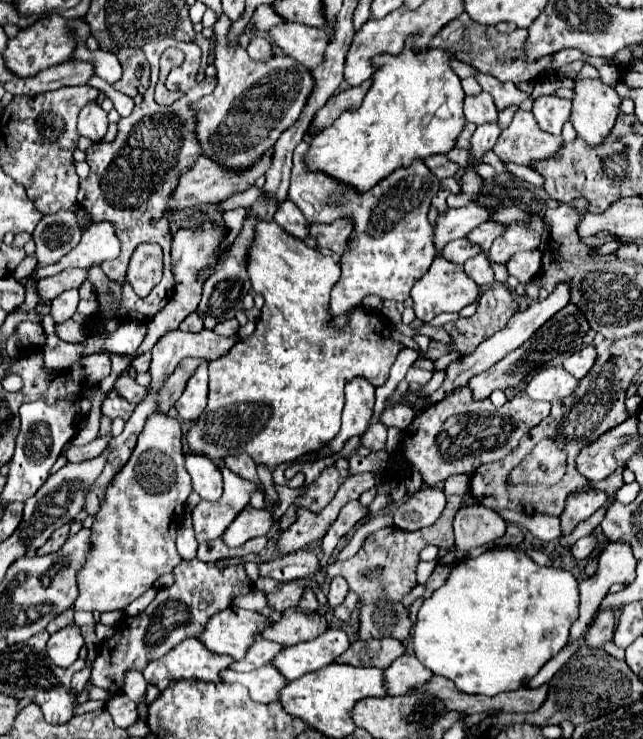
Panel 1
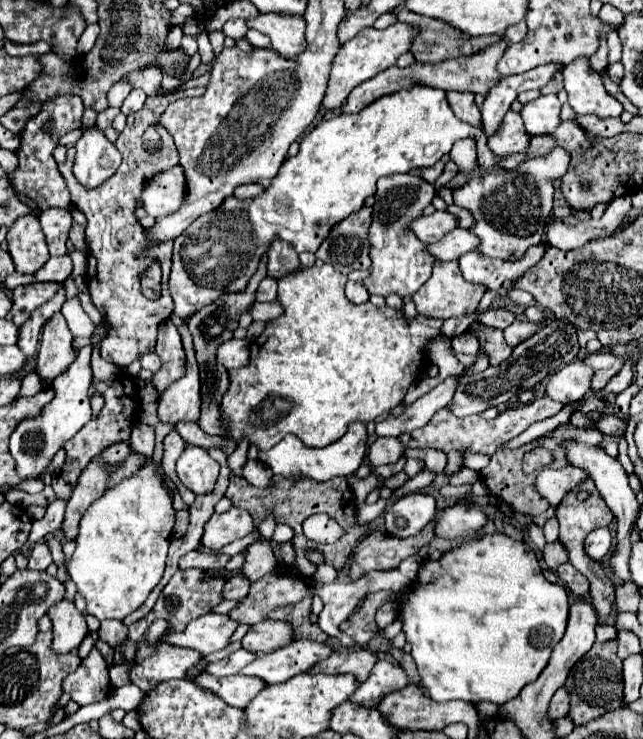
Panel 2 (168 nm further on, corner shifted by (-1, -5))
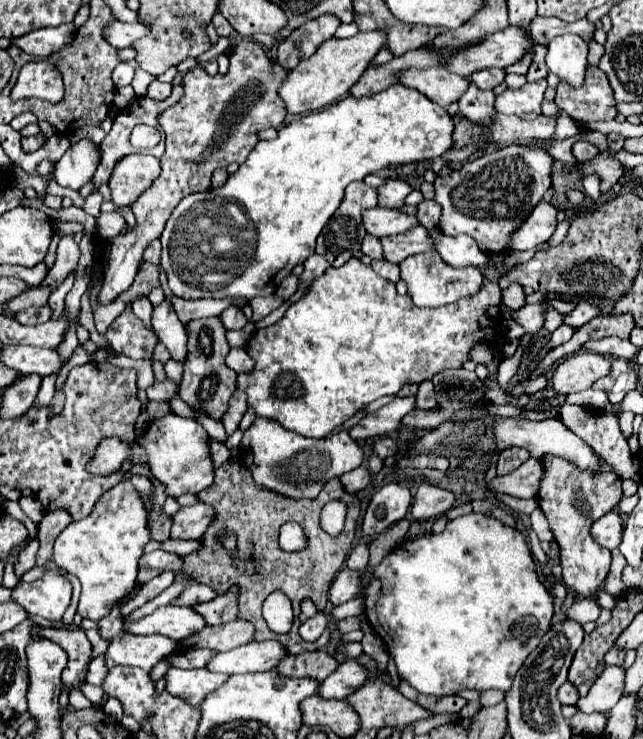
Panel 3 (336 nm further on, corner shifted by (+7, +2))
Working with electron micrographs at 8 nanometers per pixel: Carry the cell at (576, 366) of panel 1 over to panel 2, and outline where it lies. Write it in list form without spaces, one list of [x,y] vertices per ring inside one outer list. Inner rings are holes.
[[[605,351],[587,355],[583,359],[583,363],[587,363],[595,371],[595,375],[591,377],[591,389],[597,389],[597,391],[603,389],[609,383],[609,379],[615,373],[619,373],[621,367],[623,367],[623,359],[617,359],[611,353],[605,353]]]

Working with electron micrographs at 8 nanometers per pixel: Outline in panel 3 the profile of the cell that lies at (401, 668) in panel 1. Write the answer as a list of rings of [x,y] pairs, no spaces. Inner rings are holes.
[[[347,658],[345,662],[339,664],[339,668],[335,668],[335,672],[331,672],[331,676],[327,676],[327,680],[319,684],[317,694],[323,698],[345,700],[345,696],[355,692],[367,678],[369,678],[367,670],[355,660]]]

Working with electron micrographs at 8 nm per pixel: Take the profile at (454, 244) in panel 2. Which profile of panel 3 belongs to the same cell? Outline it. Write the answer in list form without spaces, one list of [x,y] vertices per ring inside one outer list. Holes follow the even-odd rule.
[[[415,226],[399,236],[383,236],[379,240],[383,246],[383,258],[393,264],[401,264],[407,256],[433,250],[433,240],[423,226]]]

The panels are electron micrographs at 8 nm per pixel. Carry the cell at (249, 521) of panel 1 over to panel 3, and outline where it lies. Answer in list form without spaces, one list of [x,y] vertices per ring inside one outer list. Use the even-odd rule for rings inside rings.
[[[193,504],[179,508],[171,520],[171,538],[181,540],[201,540],[209,522],[213,520],[215,510],[209,504]]]

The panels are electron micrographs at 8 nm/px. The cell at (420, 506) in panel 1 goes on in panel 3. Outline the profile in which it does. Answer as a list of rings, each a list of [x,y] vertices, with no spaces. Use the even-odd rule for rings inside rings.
[[[395,482],[385,484],[373,494],[367,506],[363,518],[363,534],[367,536],[383,534],[387,528],[391,528],[407,514],[409,506],[411,506],[411,492],[405,486],[399,486]]]

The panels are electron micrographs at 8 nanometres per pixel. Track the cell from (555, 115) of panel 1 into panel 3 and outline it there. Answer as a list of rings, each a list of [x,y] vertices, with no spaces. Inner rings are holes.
[[[539,80],[533,84],[527,82],[517,90],[507,88],[503,94],[495,98],[495,110],[501,114],[515,114],[519,118],[535,118],[541,114],[545,88],[547,80]]]

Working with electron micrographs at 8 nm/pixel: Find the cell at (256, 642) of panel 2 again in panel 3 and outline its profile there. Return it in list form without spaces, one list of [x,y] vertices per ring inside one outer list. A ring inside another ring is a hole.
[[[231,620],[221,626],[207,626],[203,628],[203,632],[195,632],[195,636],[189,636],[187,640],[179,642],[179,646],[183,644],[187,648],[209,648],[217,652],[227,652],[231,648],[251,642],[253,634],[255,628],[251,626],[251,622]]]

